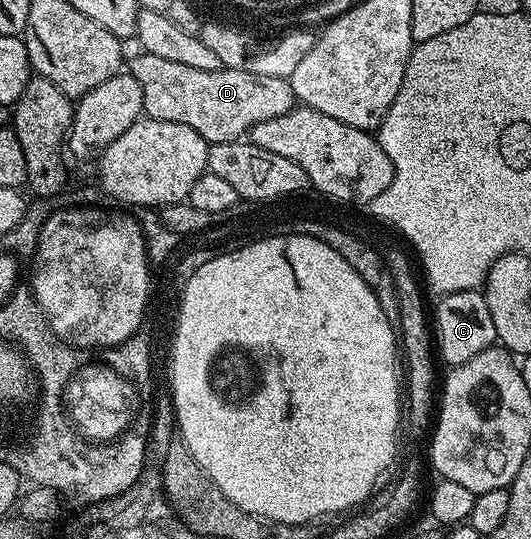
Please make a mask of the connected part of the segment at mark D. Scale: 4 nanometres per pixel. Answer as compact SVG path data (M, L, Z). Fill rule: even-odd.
M145 51L139 54L131 61L129 58L128 72L140 83L140 92L144 94L143 114L161 121L184 123L207 143L245 138L256 123L276 119L295 108L296 98L285 77L252 75L252 71L224 68L200 71L200 67L168 63L168 59L160 59L160 55Z

